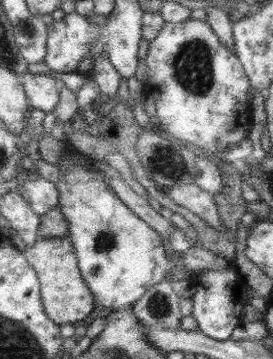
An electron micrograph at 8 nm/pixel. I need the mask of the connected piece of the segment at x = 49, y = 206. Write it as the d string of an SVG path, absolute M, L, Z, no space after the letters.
M38 174L34 175L33 180L30 176L16 191L27 198L27 203L31 203L33 210L41 214L41 217L60 205L61 190L57 184L43 181Z

